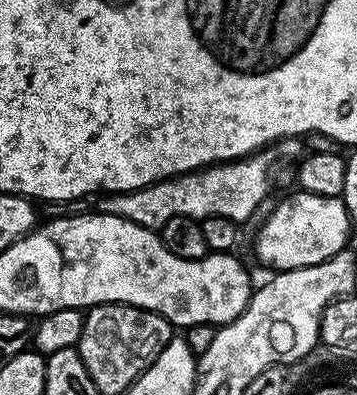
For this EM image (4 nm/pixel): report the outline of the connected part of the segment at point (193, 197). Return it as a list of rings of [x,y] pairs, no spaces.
[[[287,136],[277,139],[242,160],[227,161],[225,164],[210,165],[197,172],[184,173],[179,177],[170,177],[151,184],[147,188],[139,188],[135,192],[112,193],[100,197],[95,204],[96,211],[113,213],[129,221],[137,222],[151,231],[163,228],[165,222],[175,217],[193,217],[203,219],[207,216],[229,218],[243,224],[250,221],[260,202],[268,197],[269,168],[277,162],[300,159],[307,150],[306,141],[300,136]]]

